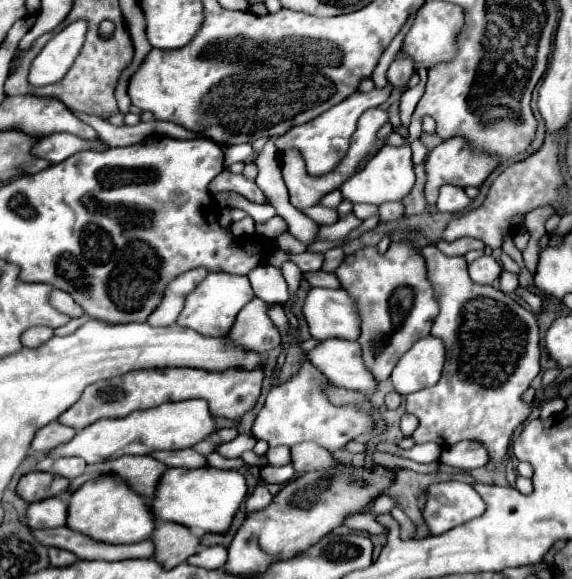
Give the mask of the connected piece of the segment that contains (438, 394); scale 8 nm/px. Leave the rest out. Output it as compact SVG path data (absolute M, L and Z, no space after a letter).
M435 246L423 248L421 254L427 260L429 280L437 292L437 300L441 306L441 312L433 322L431 334L443 340L447 358L441 380L435 386L423 388L407 396L407 412L419 418L419 426L411 438L415 440L415 444L437 442L443 448L461 440L479 440L491 454L499 454L509 446L515 428L531 416L535 406L533 403L523 402L521 398L541 370L537 318L531 310L523 308L501 290L475 284L467 274L467 262L463 256L445 256Z

